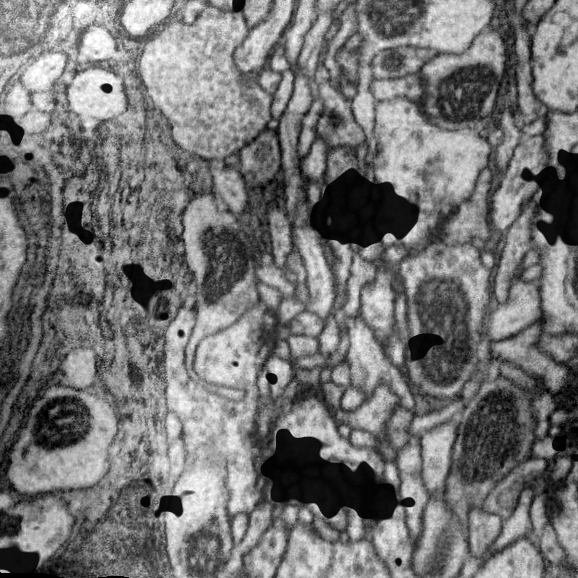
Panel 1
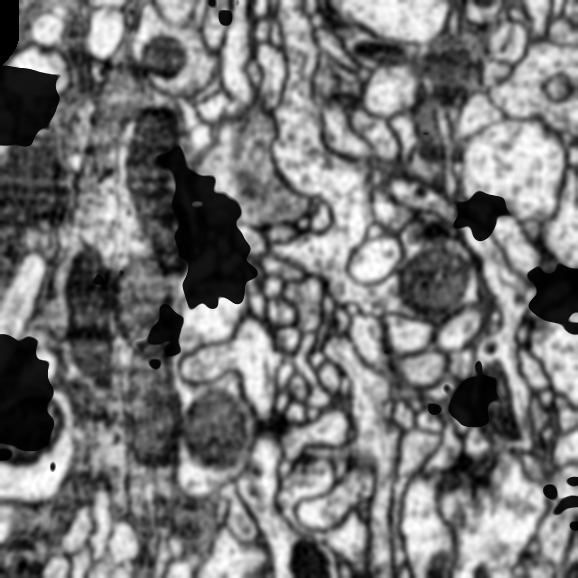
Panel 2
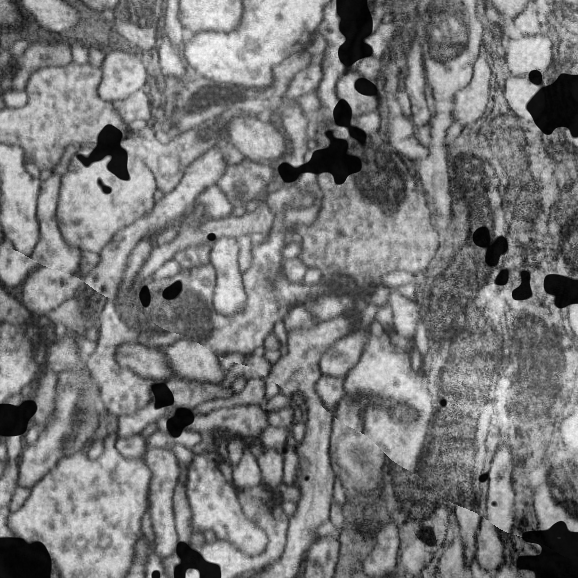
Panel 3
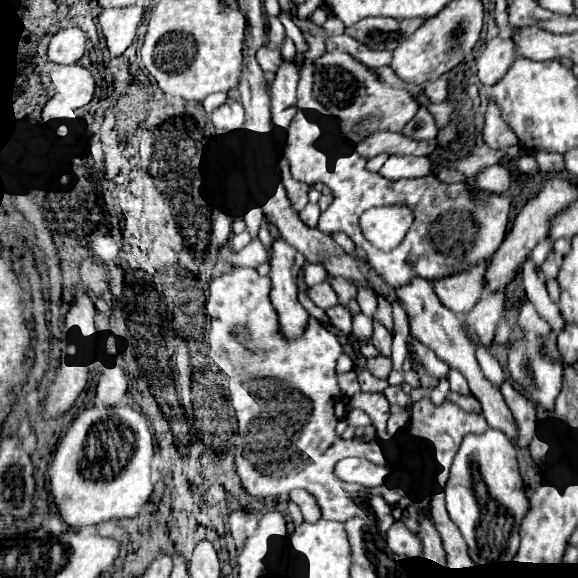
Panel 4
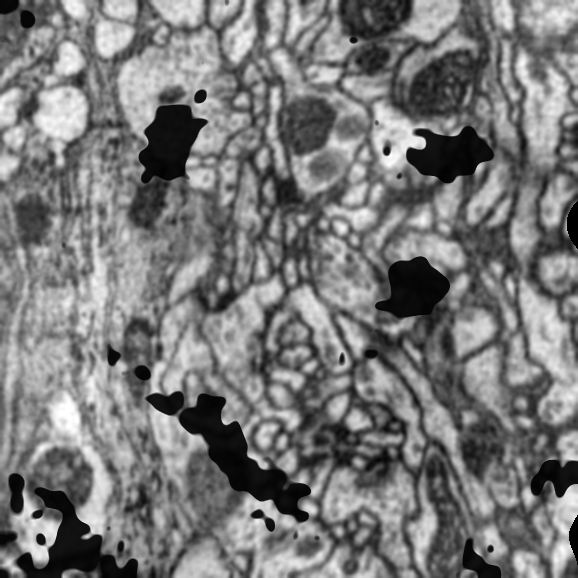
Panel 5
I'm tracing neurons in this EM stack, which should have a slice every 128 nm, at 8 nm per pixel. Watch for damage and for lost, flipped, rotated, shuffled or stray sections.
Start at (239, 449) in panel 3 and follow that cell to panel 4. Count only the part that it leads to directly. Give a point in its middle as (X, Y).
(393, 393)

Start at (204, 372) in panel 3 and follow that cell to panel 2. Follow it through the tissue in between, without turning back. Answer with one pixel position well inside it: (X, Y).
(405, 336)

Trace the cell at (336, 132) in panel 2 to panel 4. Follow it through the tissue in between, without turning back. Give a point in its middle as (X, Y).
(377, 144)

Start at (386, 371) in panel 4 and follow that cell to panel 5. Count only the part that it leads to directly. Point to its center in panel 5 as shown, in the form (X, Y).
(382, 419)

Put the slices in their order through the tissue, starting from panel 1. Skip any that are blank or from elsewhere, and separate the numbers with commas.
1, 5, 4, 2, 3

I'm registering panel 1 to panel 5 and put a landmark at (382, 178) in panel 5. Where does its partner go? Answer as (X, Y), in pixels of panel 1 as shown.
(401, 184)

